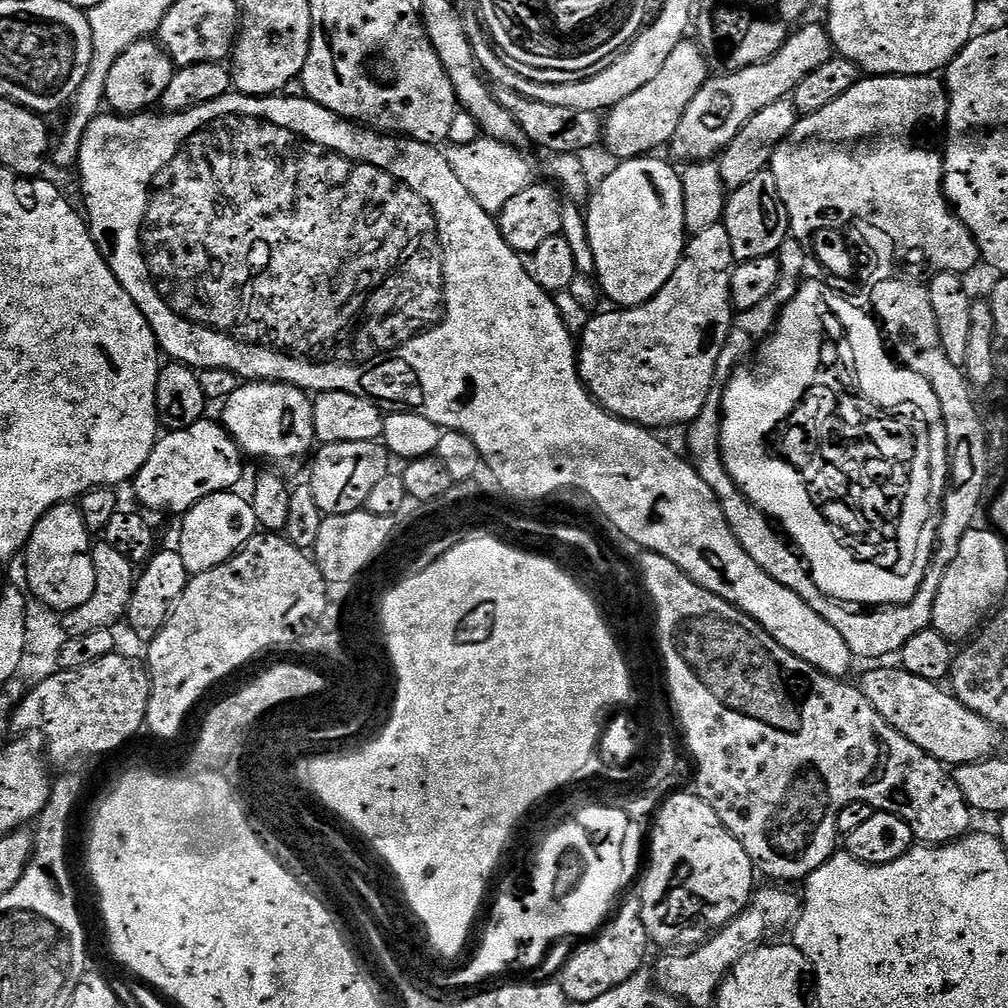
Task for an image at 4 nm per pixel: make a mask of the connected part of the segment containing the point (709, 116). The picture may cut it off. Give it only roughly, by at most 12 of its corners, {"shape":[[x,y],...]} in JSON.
{"shape":[[823,23],[761,64],[716,74],[686,106],[670,151],[719,157],[748,119],[832,59]]}

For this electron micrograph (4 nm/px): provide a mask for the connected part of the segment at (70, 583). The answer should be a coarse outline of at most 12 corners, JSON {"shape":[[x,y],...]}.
{"shape":[[50,509],[23,551],[31,595],[59,614],[94,594],[93,533]]}

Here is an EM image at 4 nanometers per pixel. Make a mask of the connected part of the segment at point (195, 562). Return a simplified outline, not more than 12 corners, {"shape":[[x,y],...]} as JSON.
{"shape":[[219,492],[186,514],[189,574],[232,559],[258,525],[251,503]]}

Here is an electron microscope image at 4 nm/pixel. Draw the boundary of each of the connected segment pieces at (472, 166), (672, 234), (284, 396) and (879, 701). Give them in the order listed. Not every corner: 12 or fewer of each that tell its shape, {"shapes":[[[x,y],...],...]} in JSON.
{"shapes":[[[510,144],[451,145],[450,170],[482,210],[498,214],[534,182]],[[621,160],[586,205],[595,279],[620,308],[686,247],[681,173]],[[244,382],[222,423],[245,457],[296,460],[317,443],[313,397]],[[869,667],[866,702],[945,766],[1001,751],[1001,729],[937,681]]]}

